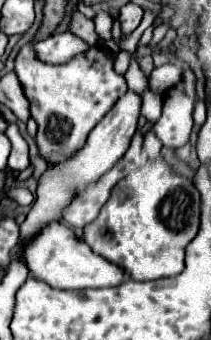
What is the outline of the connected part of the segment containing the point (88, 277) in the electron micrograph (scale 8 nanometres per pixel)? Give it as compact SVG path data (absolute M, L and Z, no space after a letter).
M50 223L38 237L34 237L24 247L24 261L36 279L46 281L56 289L116 287L130 279L128 273L124 273L124 269L112 265L112 261L106 261L98 253L92 253L92 249L88 249L88 245L82 239L78 239L72 233L72 229L64 223Z

